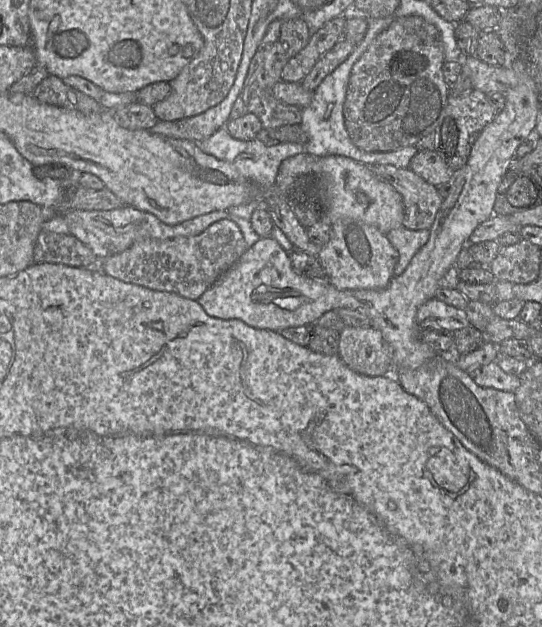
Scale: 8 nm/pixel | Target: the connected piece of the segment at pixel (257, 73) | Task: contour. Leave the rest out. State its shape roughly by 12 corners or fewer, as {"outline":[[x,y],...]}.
{"outline":[[302,19],[269,24],[231,120],[252,113],[264,130],[301,123],[302,108],[273,87],[308,44]]}

